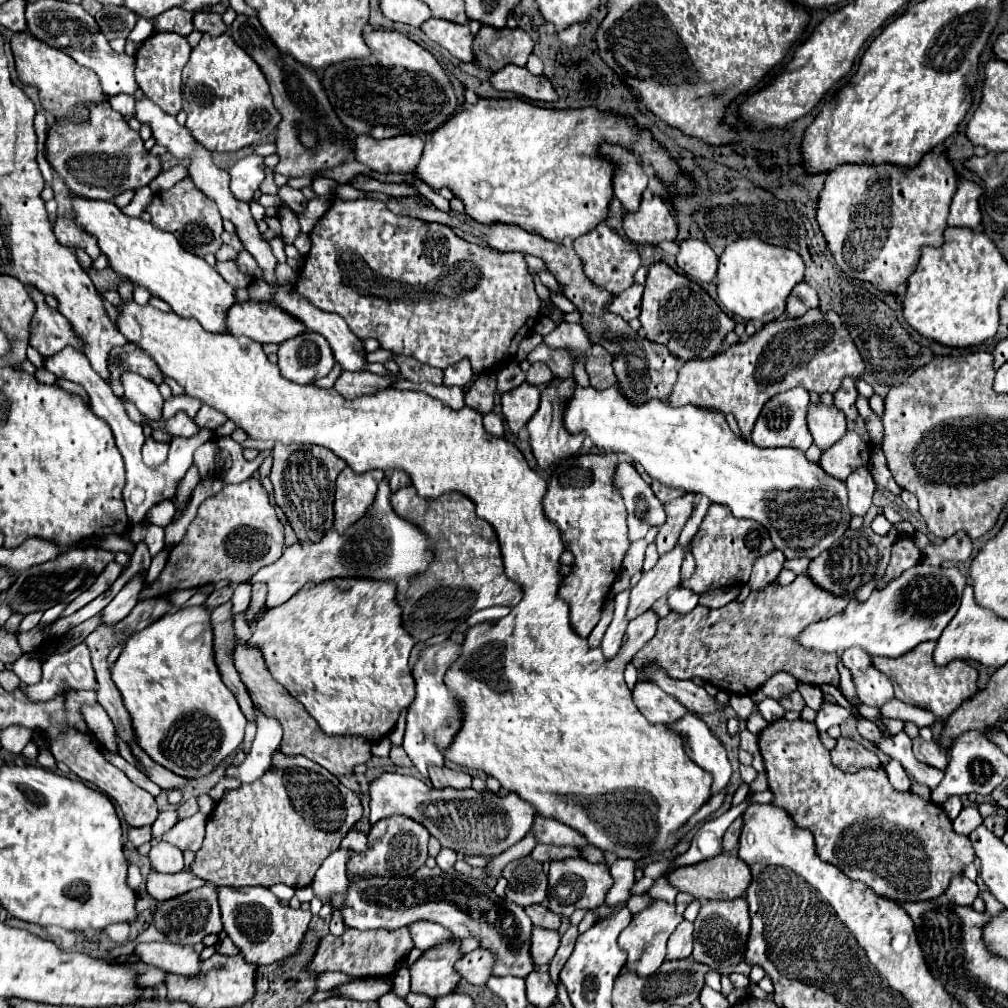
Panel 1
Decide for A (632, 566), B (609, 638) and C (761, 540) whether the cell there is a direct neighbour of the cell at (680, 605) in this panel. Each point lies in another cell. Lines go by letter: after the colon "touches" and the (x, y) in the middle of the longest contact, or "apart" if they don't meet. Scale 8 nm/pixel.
A: apart
B: apart
C: touches (690, 589)

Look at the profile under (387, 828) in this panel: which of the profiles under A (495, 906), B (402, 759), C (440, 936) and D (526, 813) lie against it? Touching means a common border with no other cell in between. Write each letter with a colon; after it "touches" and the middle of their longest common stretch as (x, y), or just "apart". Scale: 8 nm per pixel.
A: touches (390, 876)
B: apart
C: apart
D: touches (409, 818)

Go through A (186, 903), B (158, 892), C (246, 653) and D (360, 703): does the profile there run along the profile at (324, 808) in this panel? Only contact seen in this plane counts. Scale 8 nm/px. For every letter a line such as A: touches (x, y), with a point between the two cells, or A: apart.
A: touches (212, 884)
B: touches (196, 876)
C: touches (311, 760)
D: apart

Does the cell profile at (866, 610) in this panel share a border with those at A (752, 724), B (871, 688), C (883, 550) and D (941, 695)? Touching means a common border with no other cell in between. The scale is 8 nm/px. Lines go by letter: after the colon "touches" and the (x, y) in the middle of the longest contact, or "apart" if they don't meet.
A: apart
B: touches (859, 648)
C: touches (862, 601)
D: touches (904, 652)

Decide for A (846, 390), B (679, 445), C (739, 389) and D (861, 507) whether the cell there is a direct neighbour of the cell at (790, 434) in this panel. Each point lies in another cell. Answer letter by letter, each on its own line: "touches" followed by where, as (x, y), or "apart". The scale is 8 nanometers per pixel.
A: apart
B: touches (776, 446)
C: touches (769, 399)
D: apart

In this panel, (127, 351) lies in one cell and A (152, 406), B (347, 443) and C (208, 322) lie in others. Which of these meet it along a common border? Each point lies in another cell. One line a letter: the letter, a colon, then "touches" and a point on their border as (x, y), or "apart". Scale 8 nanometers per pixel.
A: touches (137, 374)
B: touches (152, 359)
C: apart

